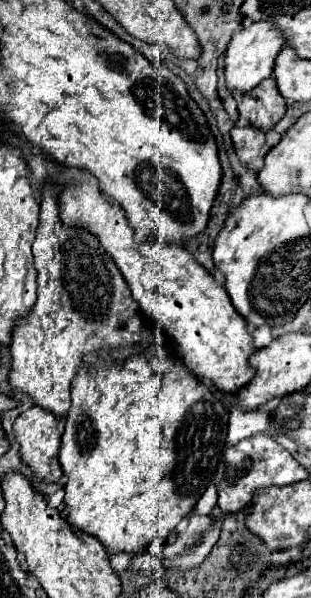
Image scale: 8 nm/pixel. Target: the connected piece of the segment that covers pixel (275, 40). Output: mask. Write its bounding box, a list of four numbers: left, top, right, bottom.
[224,22,284,98]

